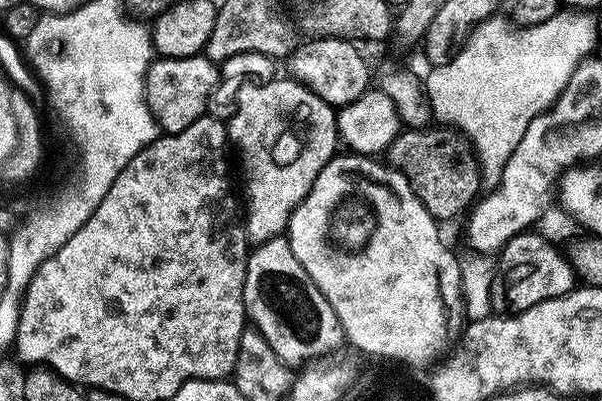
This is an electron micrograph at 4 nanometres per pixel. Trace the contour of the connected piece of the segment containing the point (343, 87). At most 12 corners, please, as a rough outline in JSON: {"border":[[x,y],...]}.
{"border":[[354,41],[296,45],[290,77],[333,108],[369,89],[372,67]]}

